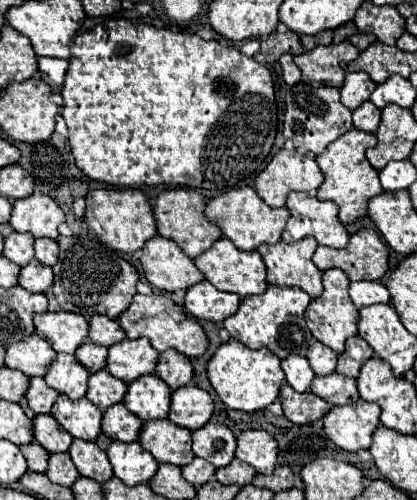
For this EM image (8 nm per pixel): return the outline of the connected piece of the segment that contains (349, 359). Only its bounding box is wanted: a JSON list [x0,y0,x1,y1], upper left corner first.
[335,336,373,378]

